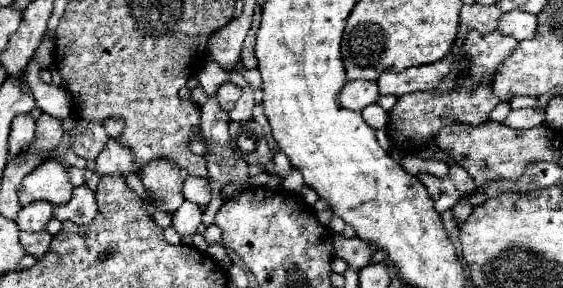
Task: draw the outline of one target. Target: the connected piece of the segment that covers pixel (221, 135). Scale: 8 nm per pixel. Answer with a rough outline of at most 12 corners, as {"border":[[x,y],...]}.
{"border":[[214,98],[200,108],[212,199],[208,227],[228,182],[252,184],[248,164],[230,150],[228,114]]}

